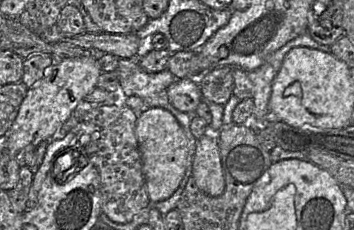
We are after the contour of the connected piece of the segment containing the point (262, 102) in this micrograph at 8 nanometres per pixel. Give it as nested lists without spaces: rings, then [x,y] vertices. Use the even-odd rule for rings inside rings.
[[[304,32],[270,54],[260,67],[248,71],[247,76],[253,84],[253,116],[256,120],[265,120],[269,113],[269,99],[273,80],[279,72],[286,54],[297,46],[330,53],[330,46],[319,44],[311,37],[309,32]]]

